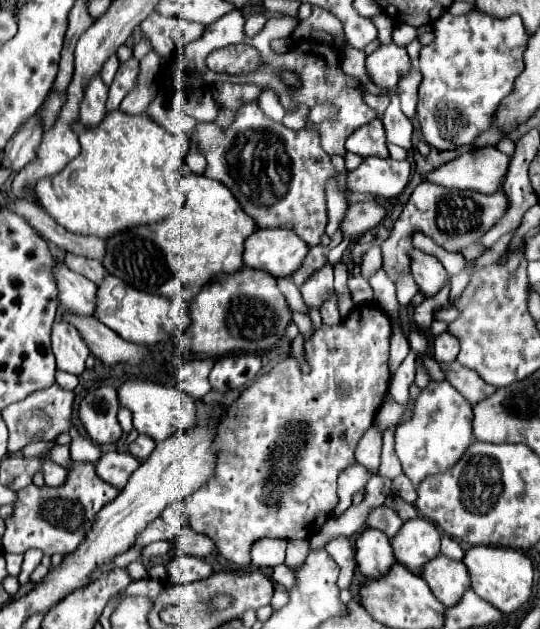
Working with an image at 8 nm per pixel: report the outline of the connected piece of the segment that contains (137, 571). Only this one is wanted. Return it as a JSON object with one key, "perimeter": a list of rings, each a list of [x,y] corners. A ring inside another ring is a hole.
{"perimeter":[[[133,561],[127,565],[127,573],[131,575],[131,581],[141,581],[147,579],[147,569],[143,567],[141,561]]]}

